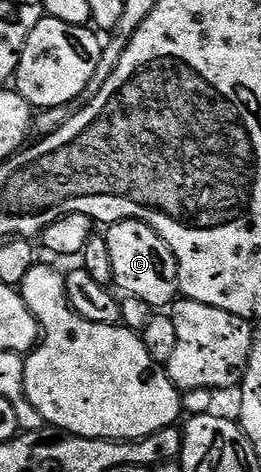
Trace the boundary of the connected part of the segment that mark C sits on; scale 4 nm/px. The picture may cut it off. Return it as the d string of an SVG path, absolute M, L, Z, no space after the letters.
M119 221L107 229L110 230L105 230L104 236L111 256L114 285L122 288L123 294L144 299L144 303L152 307L173 306L180 297L178 260L172 255L168 243L164 243L157 231L142 221Z

